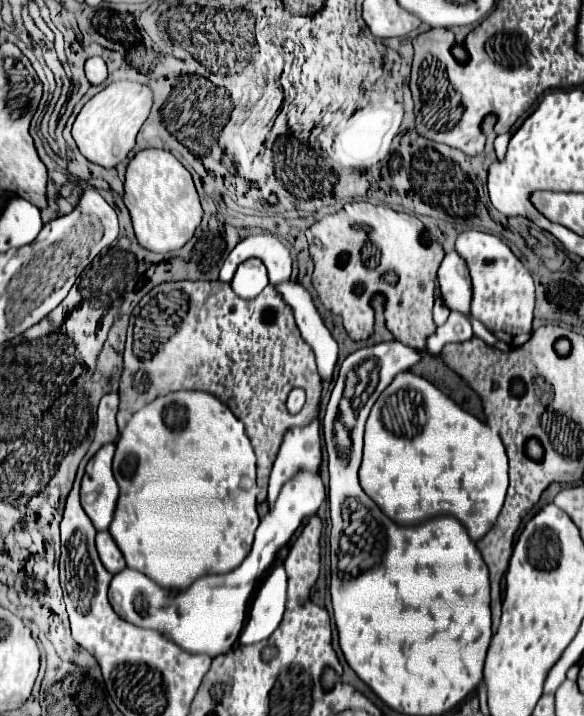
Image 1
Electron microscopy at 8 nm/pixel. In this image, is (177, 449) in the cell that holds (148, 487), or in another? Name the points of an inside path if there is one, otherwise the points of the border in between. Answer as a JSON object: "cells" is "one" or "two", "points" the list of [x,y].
{"cells":"one","points":[[164,472]]}

